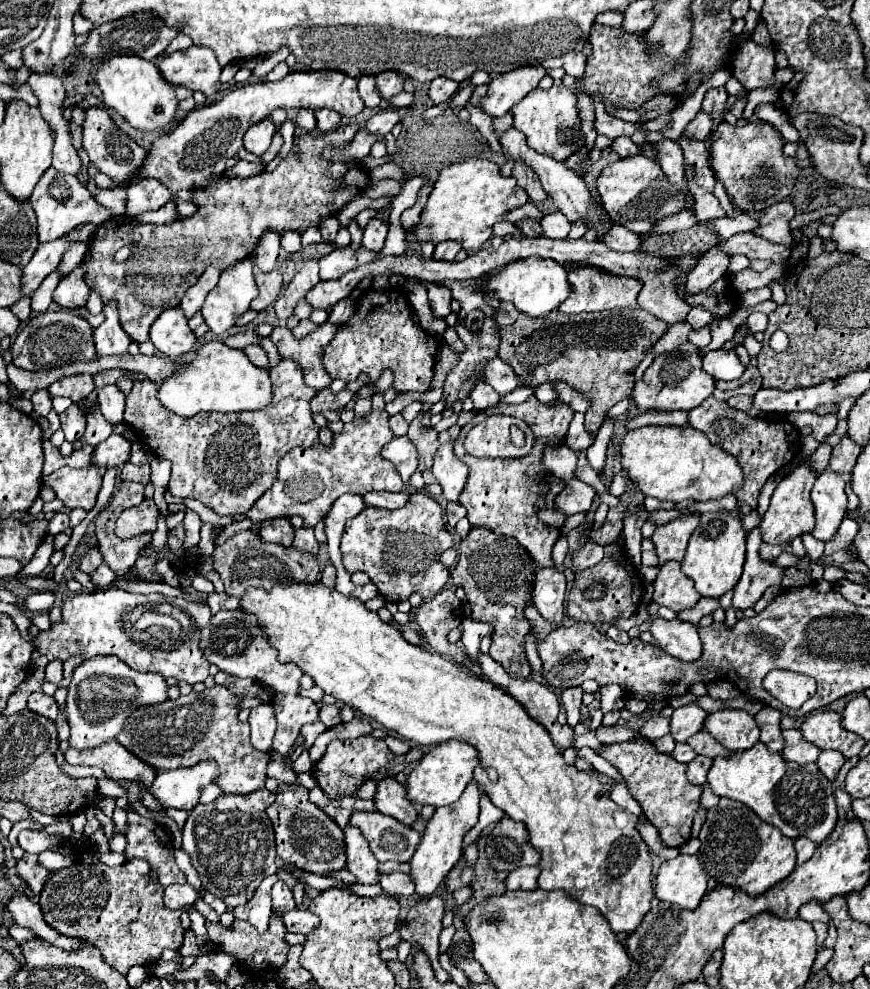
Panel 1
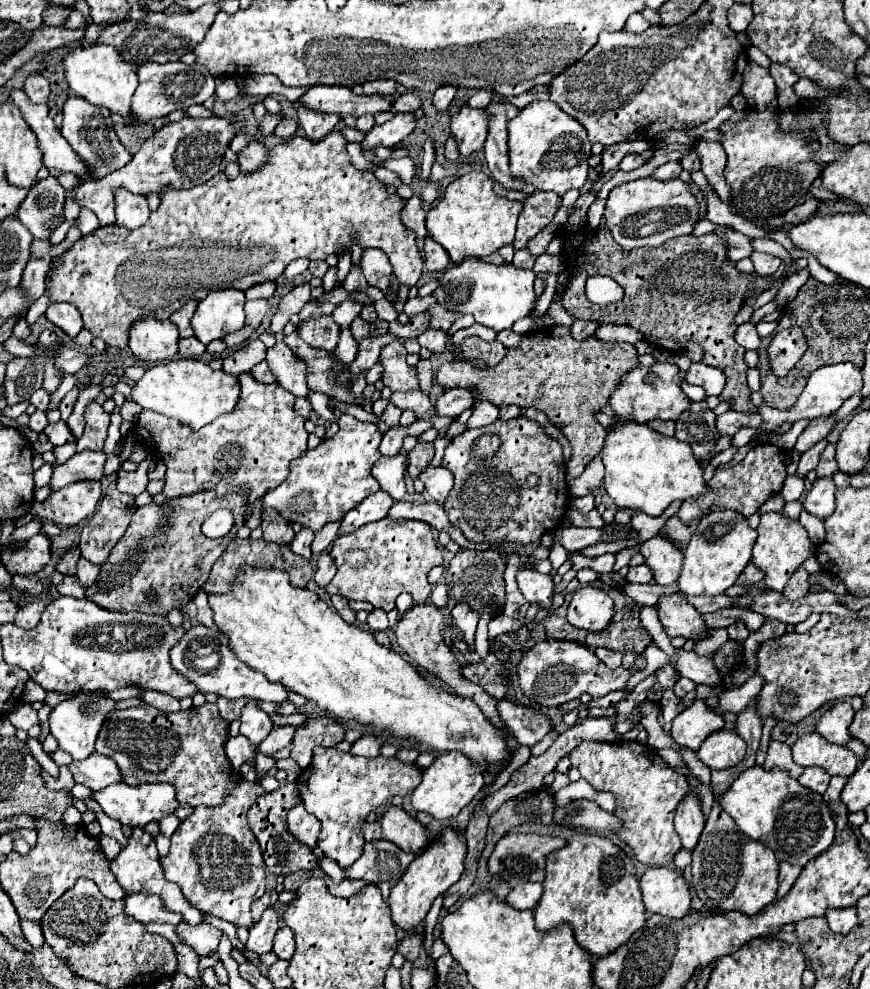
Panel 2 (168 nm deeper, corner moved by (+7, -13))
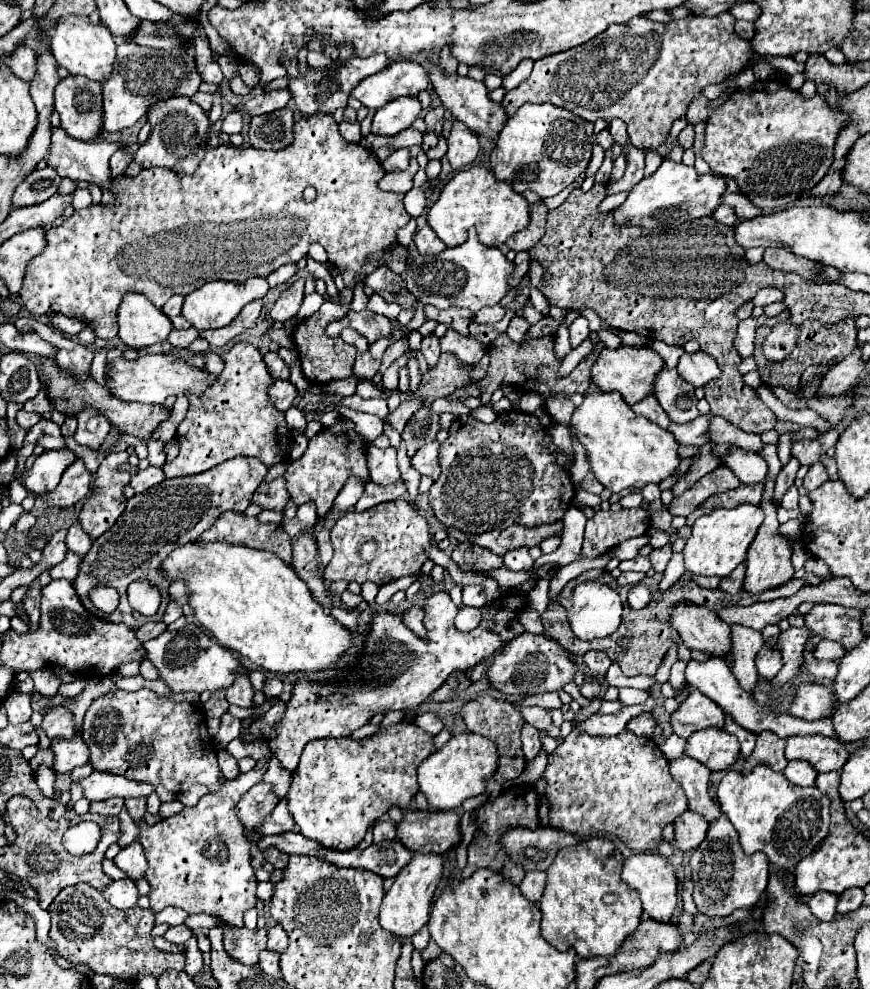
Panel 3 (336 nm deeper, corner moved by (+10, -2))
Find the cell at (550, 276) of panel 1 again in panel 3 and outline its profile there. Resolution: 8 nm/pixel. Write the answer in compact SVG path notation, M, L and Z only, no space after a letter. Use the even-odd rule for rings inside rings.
M470 230L468 240L458 248L446 248L438 256L422 256L414 252L406 262L406 270L400 274L406 280L406 288L422 304L432 304L436 308L468 308L474 314L484 306L498 304L508 292L508 276L514 264L498 248L484 246L476 232Z

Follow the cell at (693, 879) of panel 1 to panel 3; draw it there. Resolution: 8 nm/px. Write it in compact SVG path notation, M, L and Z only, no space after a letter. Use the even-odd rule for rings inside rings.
M632 854L622 868L622 880L634 888L644 904L644 912L658 922L670 922L672 912L678 906L678 894L676 894L676 874L668 860L664 860L658 854Z

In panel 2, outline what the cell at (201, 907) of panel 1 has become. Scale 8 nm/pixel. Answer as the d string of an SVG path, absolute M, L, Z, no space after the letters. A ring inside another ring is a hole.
M181 921L177 925L177 933L185 945L195 949L197 955L209 955L211 951L217 949L219 939L221 939L221 931L211 925L205 925L205 923L189 925L189 923Z

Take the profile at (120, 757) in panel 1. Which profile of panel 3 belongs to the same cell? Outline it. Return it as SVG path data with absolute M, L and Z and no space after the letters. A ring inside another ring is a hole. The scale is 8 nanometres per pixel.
M80 736L74 740L52 740L50 750L54 752L54 770L58 774L70 774L72 768L88 762L90 752Z

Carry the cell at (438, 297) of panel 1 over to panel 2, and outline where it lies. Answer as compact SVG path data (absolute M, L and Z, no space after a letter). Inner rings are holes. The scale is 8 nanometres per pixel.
M425 329L419 337L417 337L421 347L427 347L433 353L441 353L445 351L445 341L447 341L447 333L441 329Z

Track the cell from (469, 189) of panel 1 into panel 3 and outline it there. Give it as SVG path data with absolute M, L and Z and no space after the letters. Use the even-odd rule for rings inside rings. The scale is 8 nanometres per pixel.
M470 166L470 170L456 172L454 178L446 182L438 202L428 212L428 224L448 248L464 244L470 228L478 232L482 244L498 248L508 236L526 228L530 222L528 206L522 194L516 194L506 182L498 182L488 168Z

